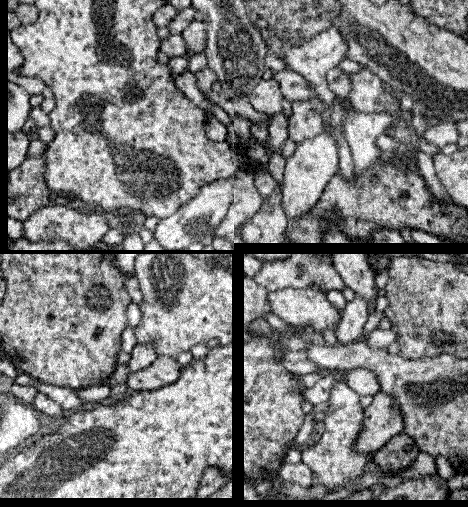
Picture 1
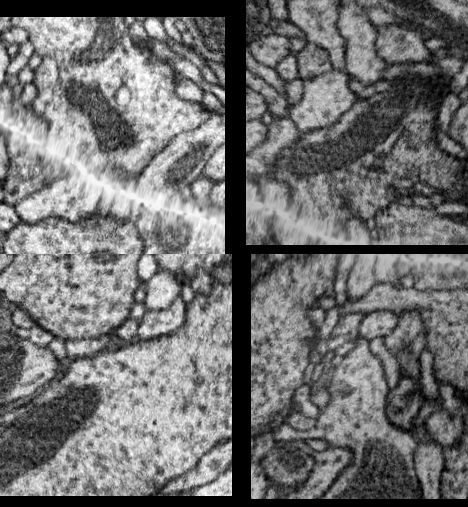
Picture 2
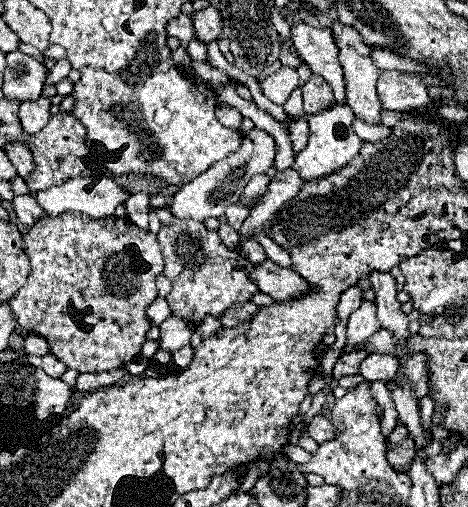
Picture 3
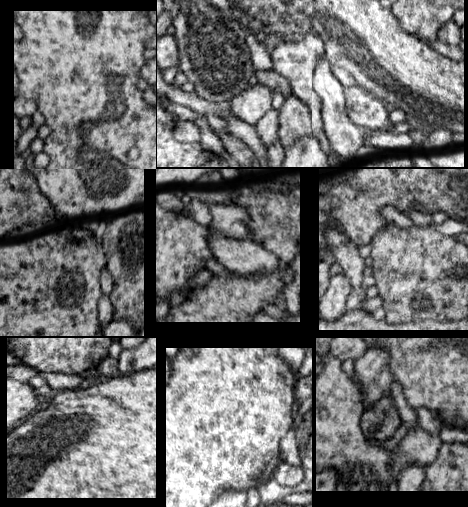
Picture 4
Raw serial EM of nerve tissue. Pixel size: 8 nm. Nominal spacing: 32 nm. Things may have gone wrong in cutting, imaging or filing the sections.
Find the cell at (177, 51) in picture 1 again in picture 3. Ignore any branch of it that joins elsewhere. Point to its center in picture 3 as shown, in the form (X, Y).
(184, 28)

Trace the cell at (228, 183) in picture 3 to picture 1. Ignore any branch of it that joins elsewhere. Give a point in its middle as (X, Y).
(193, 222)

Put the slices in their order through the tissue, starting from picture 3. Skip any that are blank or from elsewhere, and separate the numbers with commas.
3, 2, 4, 1

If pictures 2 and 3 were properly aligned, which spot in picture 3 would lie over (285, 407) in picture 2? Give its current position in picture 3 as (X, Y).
(282, 435)

